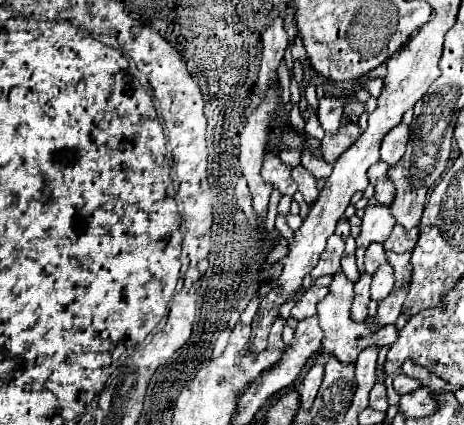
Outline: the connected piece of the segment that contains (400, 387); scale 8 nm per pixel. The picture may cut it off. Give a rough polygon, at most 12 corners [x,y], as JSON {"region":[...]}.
{"region":[[405,374],[393,378],[397,394],[407,394],[421,388],[421,382]]}

